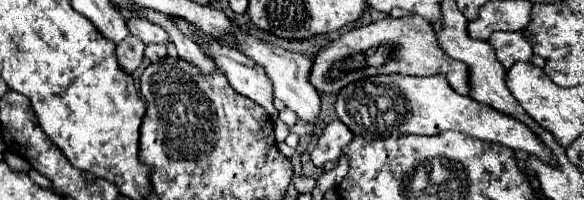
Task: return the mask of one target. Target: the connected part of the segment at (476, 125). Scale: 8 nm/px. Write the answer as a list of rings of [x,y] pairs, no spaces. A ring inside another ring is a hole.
[[[377,75],[363,81],[349,83],[337,93],[335,111],[339,119],[365,141],[401,137],[401,135],[439,135],[443,131],[461,131],[469,137],[501,143],[513,151],[527,151],[529,155],[539,157],[549,163],[553,153],[543,145],[543,141],[527,129],[525,123],[491,109],[471,97],[459,95],[449,89],[449,83],[443,75],[431,77],[407,77],[407,75]],[[407,109],[407,111],[403,111]],[[419,125],[419,127],[417,127]],[[427,127],[427,129],[425,129]]]

